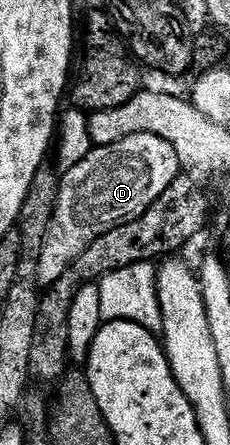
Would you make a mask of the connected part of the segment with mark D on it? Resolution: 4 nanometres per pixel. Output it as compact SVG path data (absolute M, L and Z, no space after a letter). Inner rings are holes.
M150 132L138 133L125 139L119 139L105 147L93 146L85 159L74 164L70 170L63 172L59 180L60 195L56 202L56 212L38 259L37 284L57 284L61 276L68 271L69 265L77 260L86 249L118 223L126 223L129 219L142 217L150 205L154 205L162 197L162 193L173 190L176 174L182 166L181 156L162 136L151 135Z

